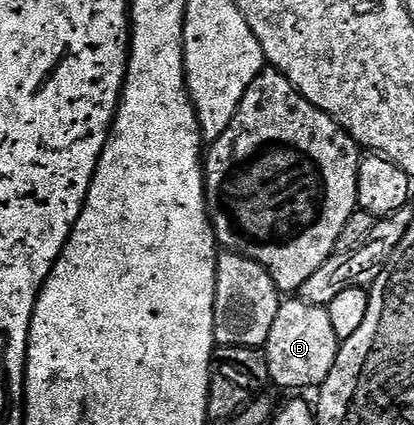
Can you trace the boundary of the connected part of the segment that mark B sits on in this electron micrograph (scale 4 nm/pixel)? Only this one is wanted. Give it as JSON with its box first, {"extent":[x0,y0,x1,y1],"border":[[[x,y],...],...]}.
{"extent":[263,297,338,388],"border":[[[300,297],[286,298],[263,348],[265,360],[269,362],[269,378],[281,387],[320,388],[335,365],[338,346],[328,307],[304,303]]]}

